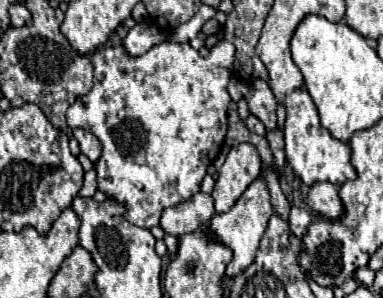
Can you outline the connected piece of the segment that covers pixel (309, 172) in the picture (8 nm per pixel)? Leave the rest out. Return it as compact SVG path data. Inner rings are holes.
M300 88L294 90L286 98L286 126L284 126L284 138L286 138L286 162L294 170L294 174L306 184L312 186L316 182L332 182L332 184L344 184L346 180L356 178L356 170L350 164L350 146L346 142L340 142L330 136L330 132L320 126L318 110L310 98L310 94Z

